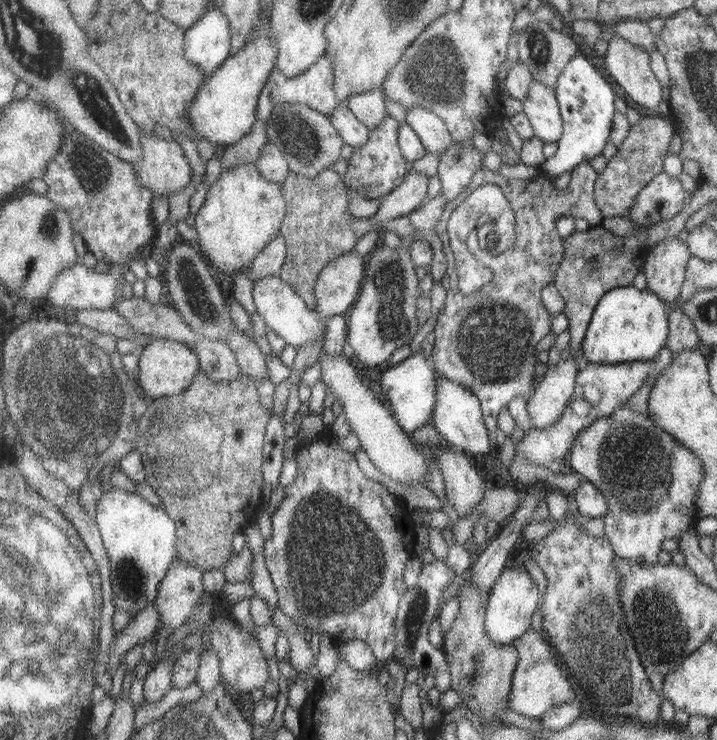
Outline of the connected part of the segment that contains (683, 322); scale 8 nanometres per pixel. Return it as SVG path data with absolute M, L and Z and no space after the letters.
M681 303L670 311L670 333L667 347L675 354L685 350L698 349L701 346L701 335L691 321L691 317L683 311Z

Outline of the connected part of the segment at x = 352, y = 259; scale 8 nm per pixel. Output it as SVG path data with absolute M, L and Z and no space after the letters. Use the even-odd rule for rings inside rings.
M345 253L326 266L315 284L317 312L327 318L344 315L356 304L360 285L365 280L367 258L368 255Z

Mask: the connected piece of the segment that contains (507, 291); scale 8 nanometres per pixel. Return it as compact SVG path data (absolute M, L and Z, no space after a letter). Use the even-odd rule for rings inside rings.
M589 162L581 163L572 170L571 182L565 190L557 188L555 177L547 174L532 180L507 180L498 171L477 170L468 189L447 203L444 216L435 228L442 239L448 266L440 280L445 288L446 301L433 330L432 360L440 375L469 388L481 400L491 434L497 432L500 410L517 398L529 404L536 394L537 346L547 334L551 334L554 316L541 296L545 286L553 285L555 274L565 260L565 237L559 234L557 222L563 216L573 216L587 220L593 230L602 229L605 216L594 195L598 178L599 172ZM487 184L497 184L511 201L515 210L517 240L505 254L497 256L497 276L493 278L493 283L489 282L481 290L465 295L459 288L458 266L447 228L450 217L463 201Z

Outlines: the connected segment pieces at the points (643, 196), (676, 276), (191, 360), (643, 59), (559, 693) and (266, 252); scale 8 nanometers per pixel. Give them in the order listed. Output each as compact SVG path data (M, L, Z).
M663 171L637 196L635 206L631 210L632 224L651 226L670 220L682 212L689 200L689 192L677 175L669 175Z
M666 237L659 241L645 258L646 288L670 303L679 301L691 257L687 240Z
M153 339L139 357L138 385L152 400L179 395L188 390L201 372L200 358L195 350L184 342L173 339Z
M613 38L604 57L605 66L637 104L657 110L663 102L663 86L651 70L650 52L625 38Z
M532 628L527 634L512 644L520 655L520 662L513 677L513 688L511 699L509 699L510 710L533 719L541 719L554 706L573 703L577 698L577 690L573 690L573 674L561 660L557 648L549 642L542 631Z
M281 232L252 261L251 272L253 280L267 277L267 275L279 275L283 265L285 265L286 258L287 243L285 235Z

